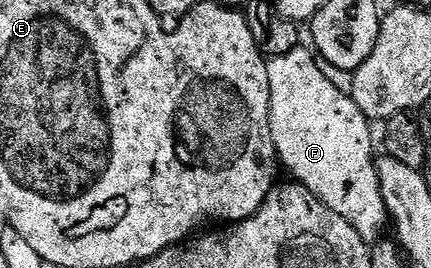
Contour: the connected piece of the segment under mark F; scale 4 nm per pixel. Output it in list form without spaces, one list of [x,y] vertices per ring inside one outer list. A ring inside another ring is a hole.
[[[300,46],[289,50],[289,54],[272,56],[267,60],[271,133],[279,163],[291,175],[288,177],[294,183],[302,184],[325,206],[329,206],[329,210],[341,214],[341,218],[345,218],[345,222],[349,222],[349,226],[353,226],[353,230],[357,230],[363,240],[378,241],[384,235],[383,227],[386,224],[388,227],[389,217],[375,169],[377,151],[371,145],[372,121],[368,120],[357,102],[353,102],[344,89],[342,92],[329,77],[323,76],[319,69],[320,61],[313,55],[312,49],[307,48]]]

